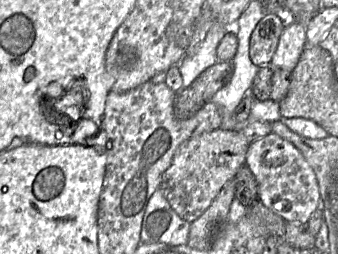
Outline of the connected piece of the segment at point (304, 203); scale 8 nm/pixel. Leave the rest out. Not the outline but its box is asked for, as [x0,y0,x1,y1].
[246,132,320,223]

